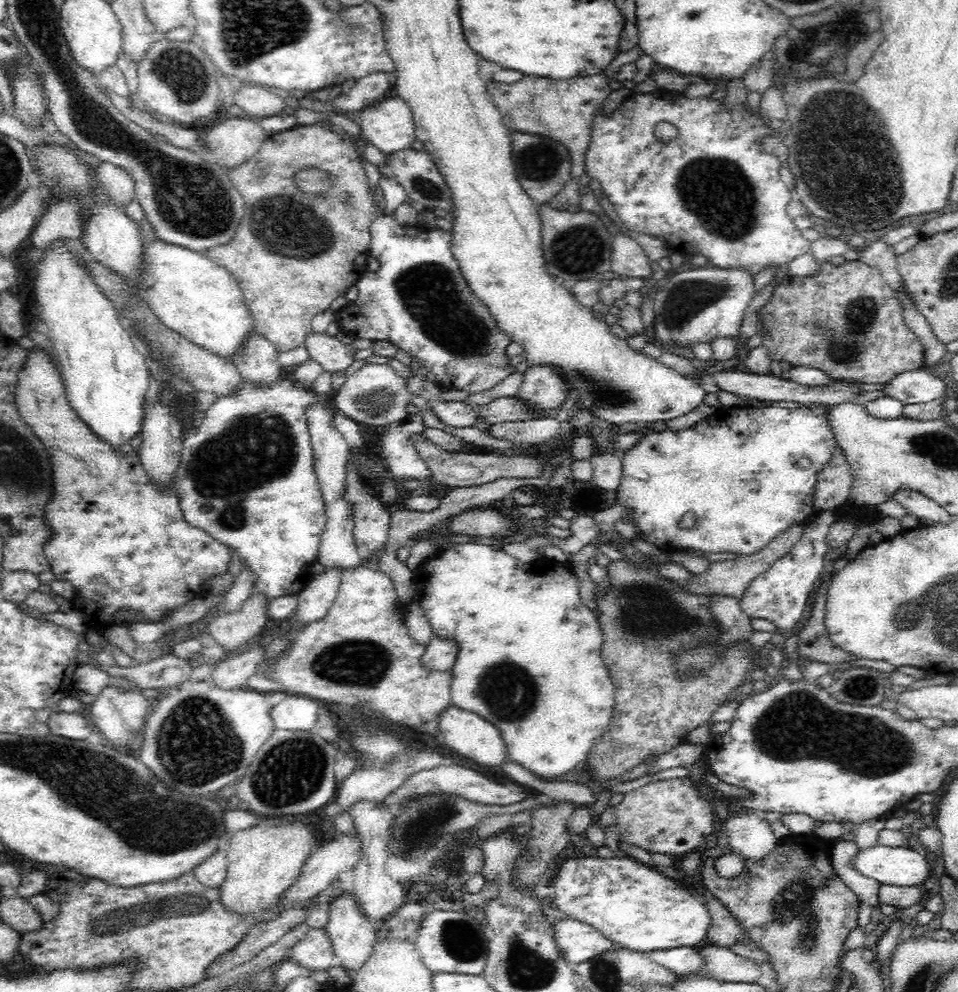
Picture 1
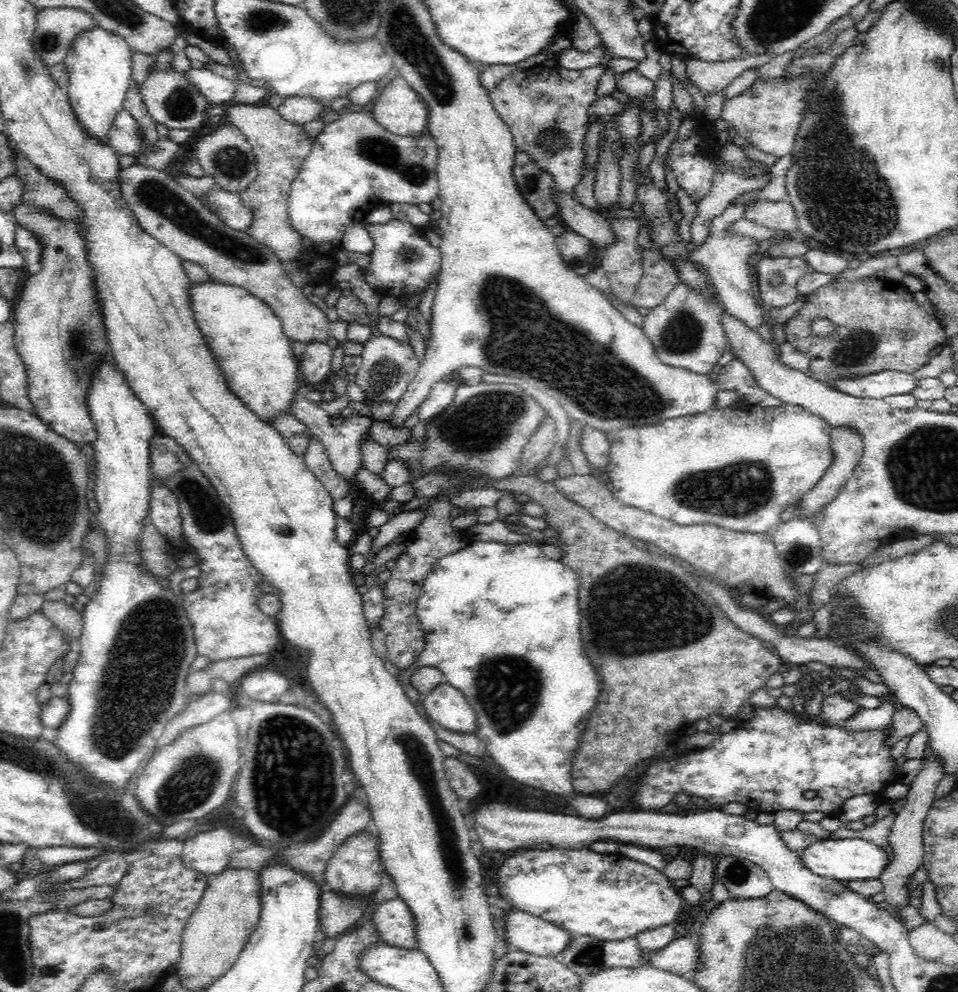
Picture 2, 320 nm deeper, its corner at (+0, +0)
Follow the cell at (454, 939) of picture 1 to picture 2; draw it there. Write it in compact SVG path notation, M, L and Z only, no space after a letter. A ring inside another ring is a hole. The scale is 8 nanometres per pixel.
M399 897L379 904L370 921L382 942L408 949L418 946L414 917Z

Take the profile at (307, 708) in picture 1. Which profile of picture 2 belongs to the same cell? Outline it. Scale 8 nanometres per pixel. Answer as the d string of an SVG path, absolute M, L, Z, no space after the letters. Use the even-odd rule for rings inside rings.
M256 668L246 674L240 683L240 691L244 695L262 702L278 702L278 698L288 690L288 680L280 676L278 670Z

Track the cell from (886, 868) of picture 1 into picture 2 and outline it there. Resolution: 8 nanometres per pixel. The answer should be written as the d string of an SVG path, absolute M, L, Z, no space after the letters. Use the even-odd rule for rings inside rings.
M853 837L850 839L819 839L796 853L798 853L802 865L810 872L838 881L878 879L885 869L884 866L889 863L883 849L866 840Z

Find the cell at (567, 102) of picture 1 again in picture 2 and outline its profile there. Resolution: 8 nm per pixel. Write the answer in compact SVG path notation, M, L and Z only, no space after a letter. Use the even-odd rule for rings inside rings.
M544 63L512 70L488 96L494 110L508 125L516 152L524 152L546 171L557 190L572 193L581 183L584 169L584 139L589 126L589 108L596 101L599 78L605 66L568 70Z

